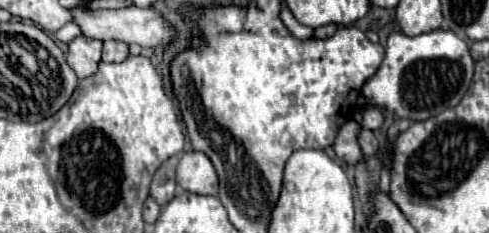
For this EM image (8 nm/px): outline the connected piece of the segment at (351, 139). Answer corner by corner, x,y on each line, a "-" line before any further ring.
347,120
341,126
341,130
339,130
337,138
335,138
333,150
335,150
337,158
341,158
347,164
357,164
357,162
363,160
363,152
361,152
359,144
357,144
359,132
361,132
361,124
355,122
355,120

